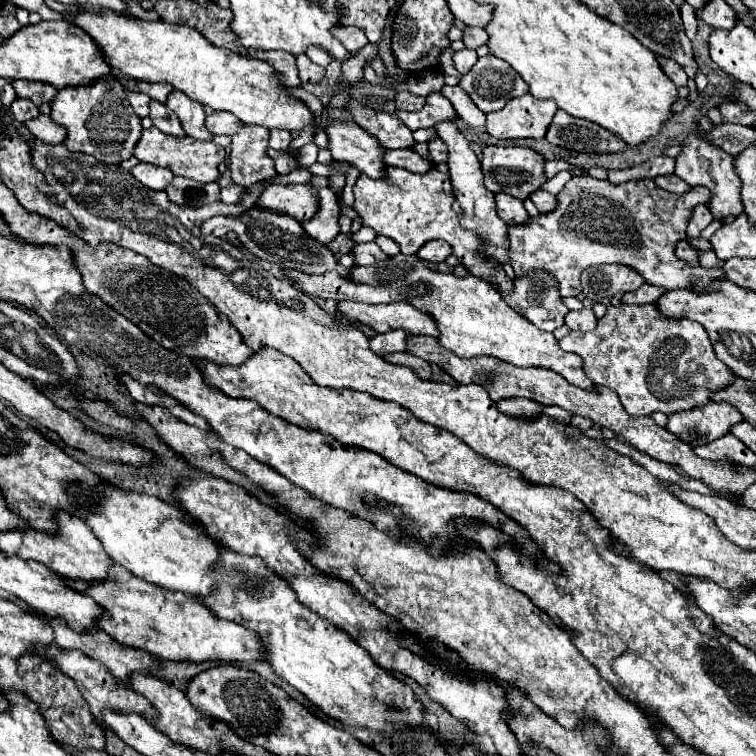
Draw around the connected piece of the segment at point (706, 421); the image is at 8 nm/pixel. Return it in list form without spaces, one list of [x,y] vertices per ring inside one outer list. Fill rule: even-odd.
[[[710,401],[710,405],[704,405],[702,409],[672,413],[666,429],[674,433],[680,441],[698,447],[730,433],[730,427],[740,421],[744,419],[732,405]]]

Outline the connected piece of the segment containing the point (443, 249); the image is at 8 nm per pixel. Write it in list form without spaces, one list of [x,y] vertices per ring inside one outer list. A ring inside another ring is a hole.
[[[430,241],[430,243],[422,245],[422,249],[418,251],[418,257],[428,263],[442,263],[442,261],[446,261],[446,257],[450,253],[452,253],[452,249],[446,241]]]

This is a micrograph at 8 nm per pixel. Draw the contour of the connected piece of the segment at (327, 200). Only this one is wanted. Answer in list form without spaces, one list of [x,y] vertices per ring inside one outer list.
[[[322,187],[320,189],[320,211],[310,221],[302,223],[302,227],[312,239],[330,243],[340,233],[338,217],[340,217],[340,209],[336,203],[336,195],[328,187]]]

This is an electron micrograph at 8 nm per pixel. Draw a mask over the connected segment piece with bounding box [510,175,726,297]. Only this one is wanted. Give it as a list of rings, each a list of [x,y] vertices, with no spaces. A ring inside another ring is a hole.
[[[589,175],[573,176],[558,195],[558,207],[554,213],[538,215],[530,219],[530,225],[510,225],[510,265],[520,277],[530,269],[546,269],[552,271],[560,283],[562,297],[576,297],[580,293],[580,275],[590,265],[604,265],[604,263],[620,263],[636,271],[644,277],[646,283],[658,285],[664,289],[692,289],[694,293],[702,293],[714,281],[724,281],[726,273],[722,267],[700,267],[688,265],[674,255],[674,247],[678,241],[686,239],[686,225],[696,205],[708,203],[710,193],[708,189],[694,187],[684,195],[676,195],[670,191],[660,189],[652,179],[632,179],[620,185],[608,183],[608,179],[600,181]]]

